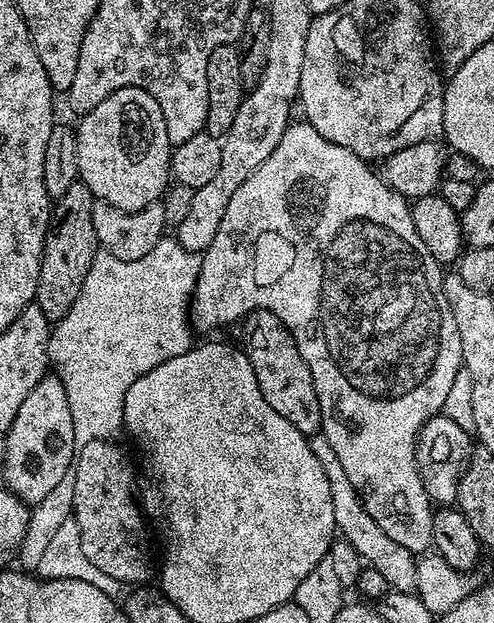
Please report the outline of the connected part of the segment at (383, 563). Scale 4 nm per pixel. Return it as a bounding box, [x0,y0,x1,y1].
[311,434,416,592]

